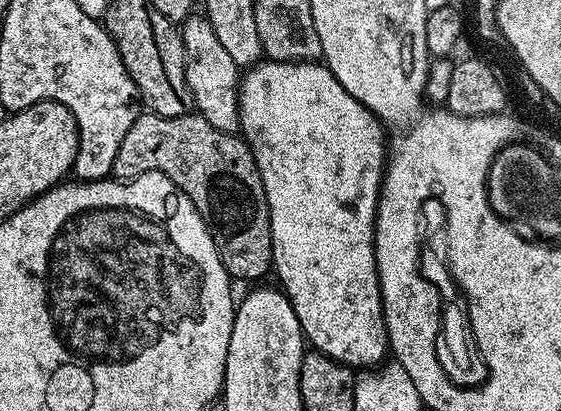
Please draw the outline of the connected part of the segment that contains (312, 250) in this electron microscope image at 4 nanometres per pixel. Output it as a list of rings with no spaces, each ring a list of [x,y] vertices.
[[[270,60],[260,61],[258,64],[250,67],[242,75],[241,78],[241,95],[239,107],[239,122],[241,125],[241,134],[248,146],[250,146],[255,163],[257,164],[257,172],[261,172],[261,184],[265,188],[265,196],[269,204],[269,216],[271,217],[271,260],[273,263],[273,274],[279,277],[278,285],[281,287],[287,299],[293,304],[293,312],[297,312],[297,320],[303,329],[304,339],[308,343],[311,342],[316,351],[321,354],[327,354],[333,361],[346,364],[348,367],[356,368],[355,366],[367,366],[363,368],[371,368],[374,362],[379,362],[383,358],[383,353],[386,355],[389,350],[389,343],[387,340],[387,325],[383,319],[383,301],[381,300],[381,288],[379,287],[379,273],[377,272],[377,260],[375,259],[375,221],[376,215],[379,213],[380,195],[383,189],[385,179],[385,163],[389,158],[389,150],[387,154],[387,138],[383,135],[384,123],[371,110],[367,110],[359,103],[353,96],[349,96],[349,92],[345,92],[345,88],[335,77],[333,72],[327,69],[326,65],[319,62],[272,62]]]

